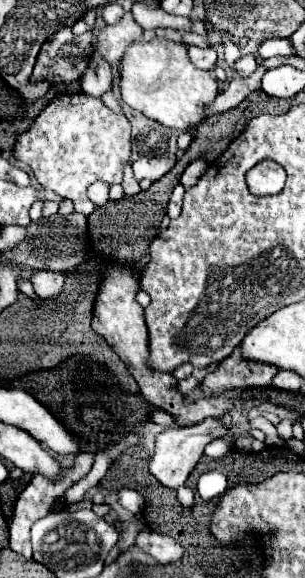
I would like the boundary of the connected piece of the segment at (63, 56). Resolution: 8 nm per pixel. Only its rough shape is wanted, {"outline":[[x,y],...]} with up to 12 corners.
{"outline":[[61,28],[41,46],[33,80],[79,80],[91,32]]}

